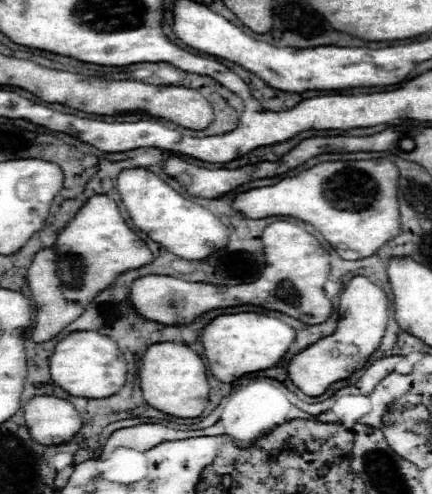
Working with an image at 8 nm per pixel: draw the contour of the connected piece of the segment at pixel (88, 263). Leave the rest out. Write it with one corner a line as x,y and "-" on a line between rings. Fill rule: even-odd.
93,195
83,203
71,223
59,233
57,243
35,253
27,271
31,295
47,315
37,315
37,325
31,339
37,343
49,341
71,321
75,321
89,301
109,287
123,271
151,263
153,255
147,245
127,227
117,203
107,195

